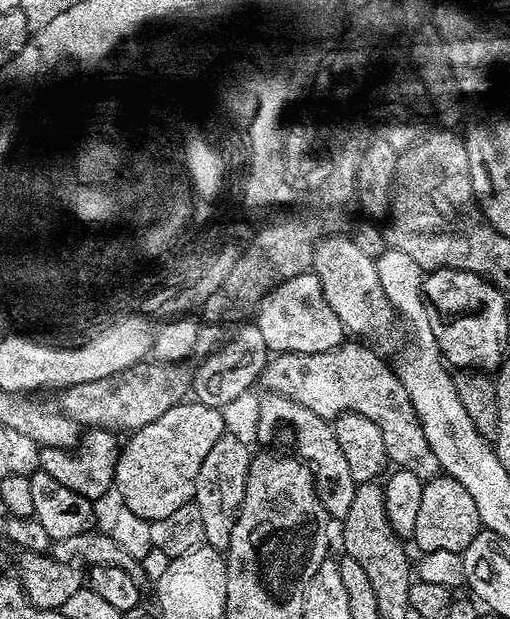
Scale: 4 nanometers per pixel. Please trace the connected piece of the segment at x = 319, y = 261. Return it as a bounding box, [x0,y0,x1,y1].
[312,233,395,340]

